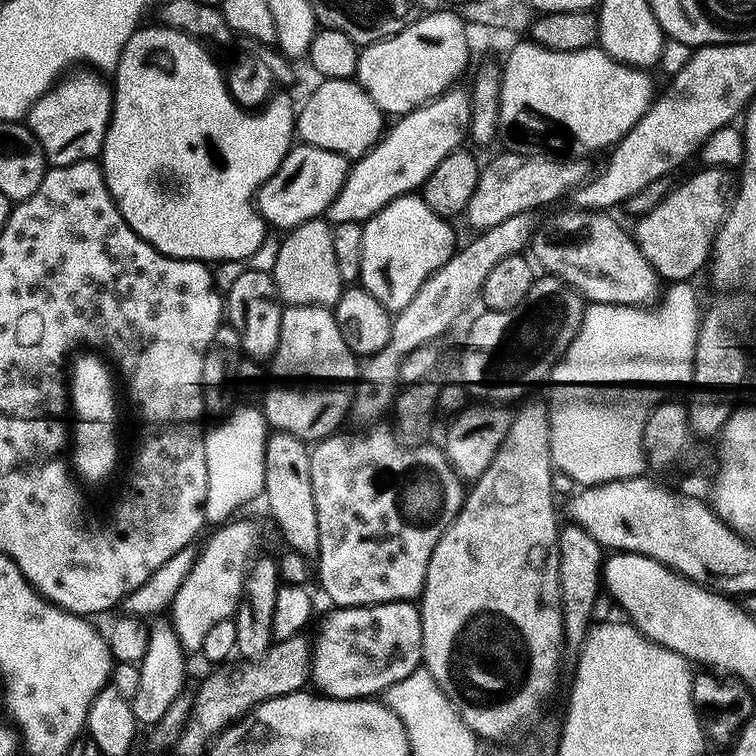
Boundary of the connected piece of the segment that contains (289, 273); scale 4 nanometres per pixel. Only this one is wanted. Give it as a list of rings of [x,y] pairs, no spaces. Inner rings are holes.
[[[317,218],[302,222],[291,229],[276,252],[276,261],[270,271],[281,301],[288,306],[322,306],[335,309],[338,298],[344,293],[346,281],[338,270],[334,255],[333,225],[327,219]]]

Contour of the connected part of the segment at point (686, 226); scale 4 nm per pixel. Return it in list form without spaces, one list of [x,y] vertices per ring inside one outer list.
[[[701,167],[701,172],[696,172],[685,184],[677,183],[671,192],[654,206],[645,216],[635,221],[634,239],[636,245],[642,250],[646,262],[654,266],[654,270],[660,275],[664,282],[688,282],[692,275],[700,267],[709,263],[712,254],[712,243],[716,241],[716,235],[721,226],[724,225],[724,218],[728,214],[729,207],[734,199],[734,176],[726,168]]]

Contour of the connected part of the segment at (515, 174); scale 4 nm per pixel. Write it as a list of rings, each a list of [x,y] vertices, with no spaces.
[[[500,150],[489,164],[480,169],[474,198],[470,198],[466,219],[474,230],[497,226],[511,215],[539,210],[543,204],[552,204],[564,191],[575,189],[586,180],[584,168],[575,159],[553,158],[548,154],[529,154],[524,150]]]

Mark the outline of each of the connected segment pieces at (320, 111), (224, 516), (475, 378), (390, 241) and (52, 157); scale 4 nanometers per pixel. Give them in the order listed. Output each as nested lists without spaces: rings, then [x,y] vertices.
[[[321,79],[319,83],[309,94],[308,101],[299,105],[295,135],[303,143],[337,152],[340,156],[359,158],[366,155],[371,148],[376,147],[386,131],[385,113],[381,112],[370,94],[366,94],[366,90],[355,79]]]
[[[259,407],[238,408],[231,414],[225,415],[219,421],[221,424],[214,425],[212,429],[209,427],[204,438],[208,479],[204,518],[212,526],[225,523],[230,517],[239,513],[236,511],[247,500],[252,500],[255,496],[257,499],[264,490],[264,463],[270,425]]]
[[[544,274],[541,277],[541,280],[540,277],[533,279],[530,294],[521,304],[501,312],[481,311],[481,316],[469,326],[468,341],[465,342],[464,353],[460,356],[459,379],[473,397],[481,396],[484,399],[481,401],[484,402],[508,402],[504,400],[516,399],[519,401],[531,384],[549,379],[552,369],[560,361],[570,342],[574,342],[584,317],[584,297],[557,276]]]
[[[423,195],[394,198],[363,221],[359,283],[389,312],[402,311],[419,287],[453,256],[458,242],[452,237],[452,228],[448,224],[451,223],[445,217],[434,214],[434,210],[426,206]]]
[[[88,66],[69,70],[28,111],[28,129],[32,131],[34,138],[38,138],[44,157],[51,167],[61,168],[67,164],[99,157],[104,148],[108,124],[112,120],[114,99],[113,85],[109,81],[107,84],[103,79],[107,80],[99,71]]]

